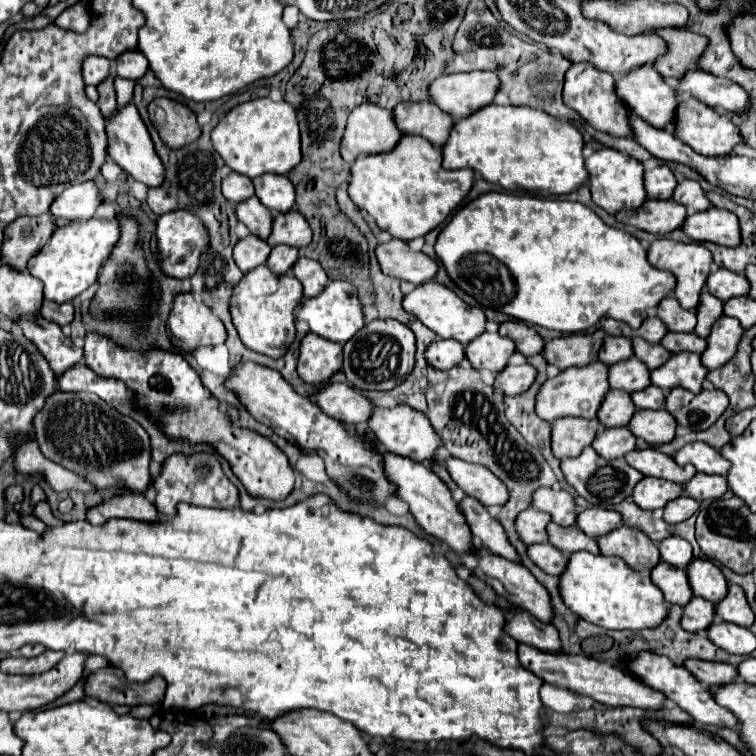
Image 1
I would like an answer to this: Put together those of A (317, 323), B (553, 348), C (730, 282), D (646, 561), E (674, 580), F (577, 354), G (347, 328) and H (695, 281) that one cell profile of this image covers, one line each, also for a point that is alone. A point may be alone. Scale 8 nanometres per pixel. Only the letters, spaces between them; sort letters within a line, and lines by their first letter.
A G
B F
C
D
E
H

